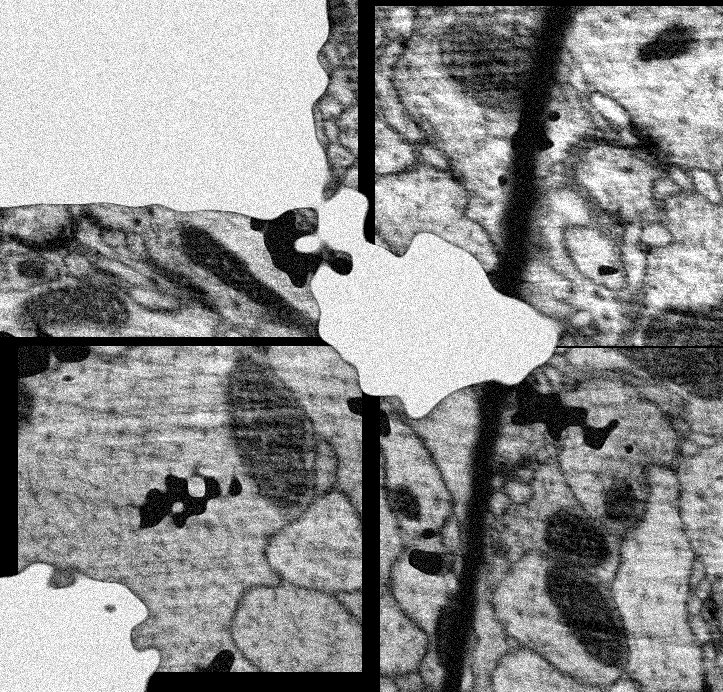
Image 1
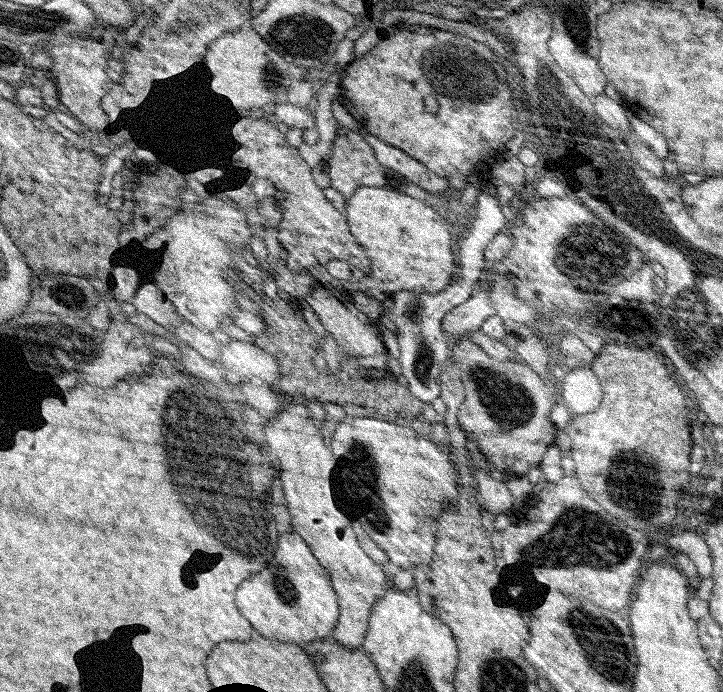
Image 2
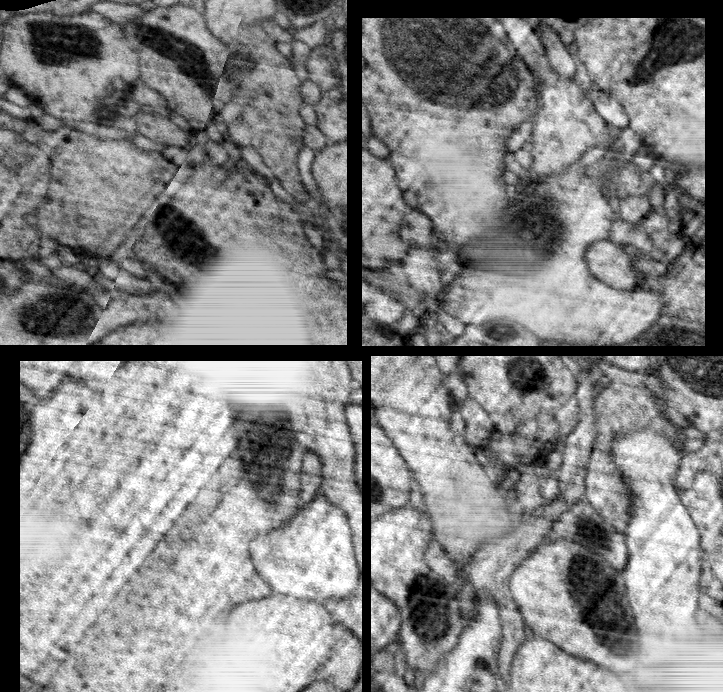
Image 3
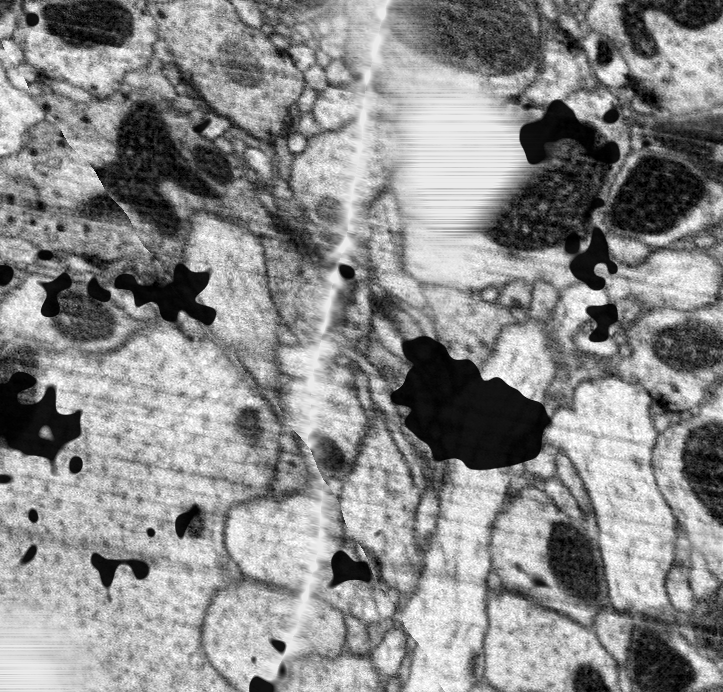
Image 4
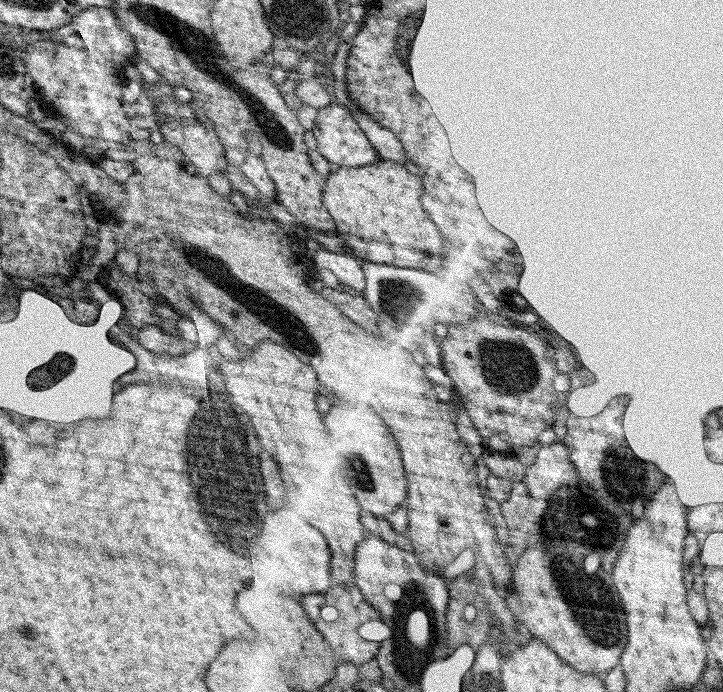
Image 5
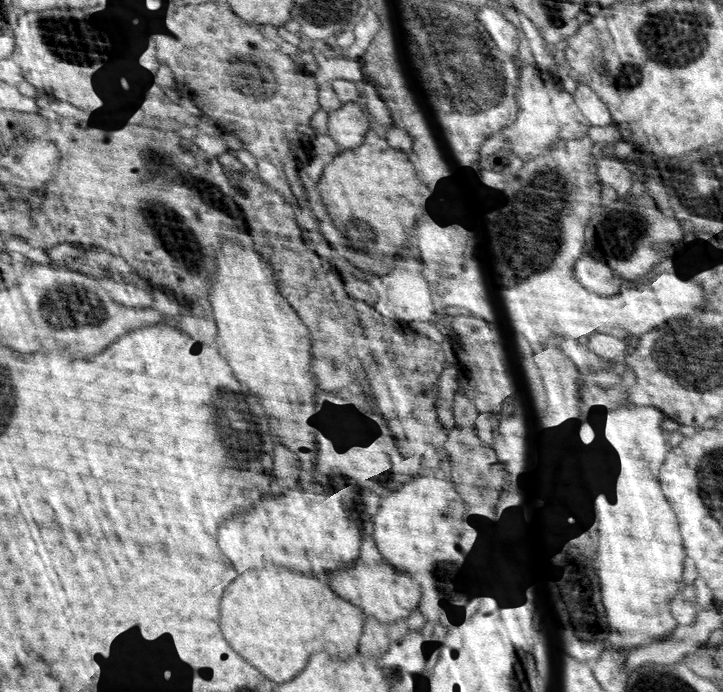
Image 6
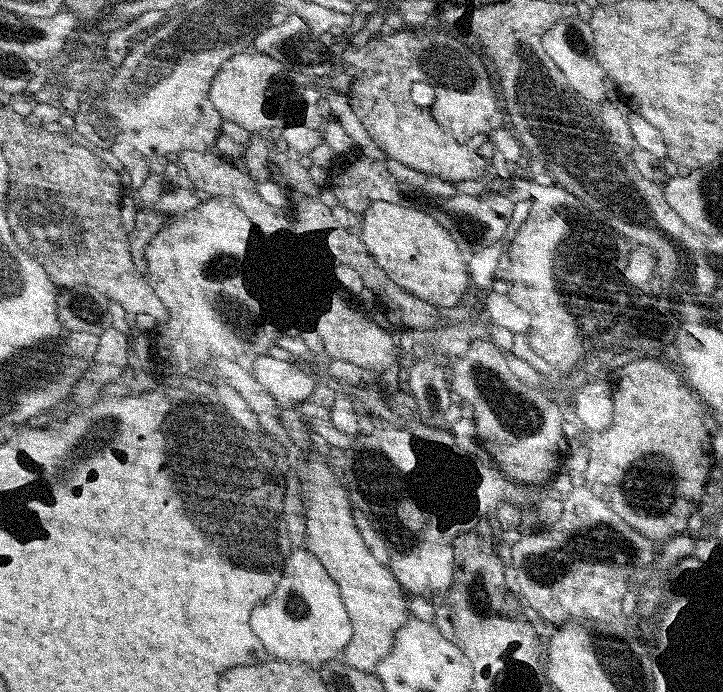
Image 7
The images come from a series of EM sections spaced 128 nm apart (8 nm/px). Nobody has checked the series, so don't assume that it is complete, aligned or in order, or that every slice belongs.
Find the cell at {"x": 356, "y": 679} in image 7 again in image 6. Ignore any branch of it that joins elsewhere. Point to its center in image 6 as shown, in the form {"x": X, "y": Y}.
{"x": 391, "y": 596}

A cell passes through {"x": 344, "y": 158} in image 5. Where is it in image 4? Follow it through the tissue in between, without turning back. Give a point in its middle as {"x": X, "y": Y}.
{"x": 333, "y": 107}

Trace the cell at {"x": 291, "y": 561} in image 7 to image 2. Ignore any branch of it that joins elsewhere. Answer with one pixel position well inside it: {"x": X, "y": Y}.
{"x": 293, "y": 601}

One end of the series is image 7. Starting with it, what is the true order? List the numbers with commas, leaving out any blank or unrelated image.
7, 2, 5, 1, 3, 6, 4

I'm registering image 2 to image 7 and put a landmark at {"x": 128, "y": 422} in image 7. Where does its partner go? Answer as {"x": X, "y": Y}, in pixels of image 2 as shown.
{"x": 117, "y": 413}

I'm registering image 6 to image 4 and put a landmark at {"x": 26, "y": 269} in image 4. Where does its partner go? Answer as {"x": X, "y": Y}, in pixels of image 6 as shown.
{"x": 14, "y": 254}

